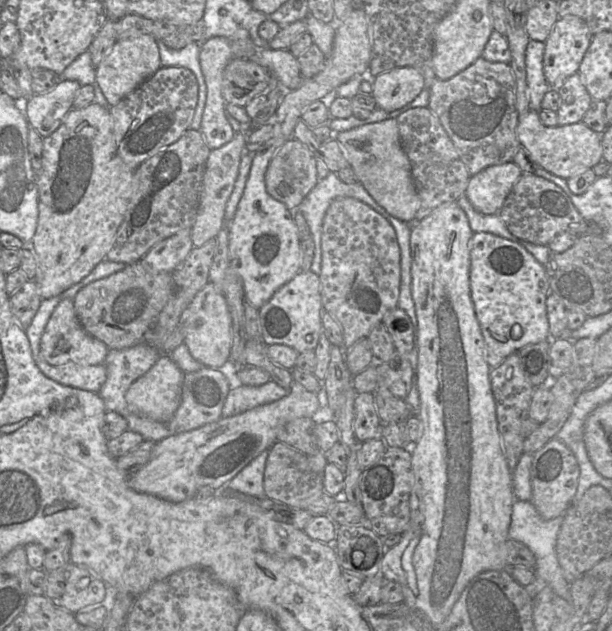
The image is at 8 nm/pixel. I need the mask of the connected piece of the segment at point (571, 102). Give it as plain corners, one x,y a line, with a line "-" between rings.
579,73
568,77
557,89
561,105
557,111
558,125
581,122
593,99

